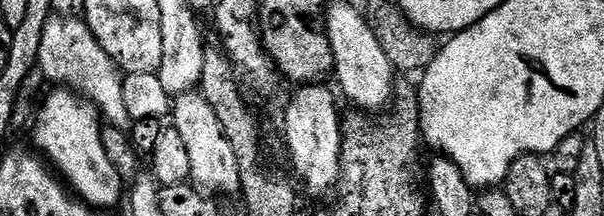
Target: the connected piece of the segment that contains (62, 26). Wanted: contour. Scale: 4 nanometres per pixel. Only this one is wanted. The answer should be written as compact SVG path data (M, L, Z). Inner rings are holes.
M51 16L43 28L43 42L39 44L38 67L50 83L72 88L88 98L97 107L106 123L124 127L130 121L127 104L123 104L123 81L119 67L105 49L97 43L91 28L80 18Z

